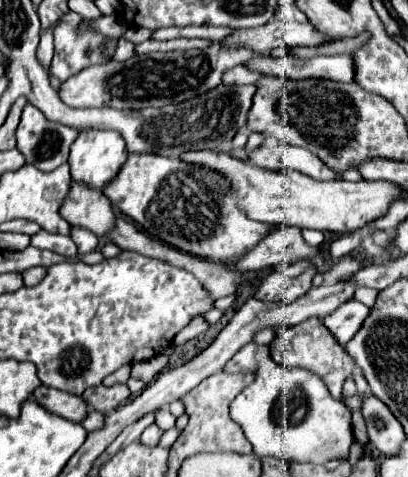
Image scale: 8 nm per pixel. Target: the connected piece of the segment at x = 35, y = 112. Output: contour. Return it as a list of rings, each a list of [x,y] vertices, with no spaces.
[[[27,104],[17,128],[17,148],[25,156],[27,164],[51,172],[67,162],[69,146],[75,136],[75,128],[51,122],[39,108]]]

